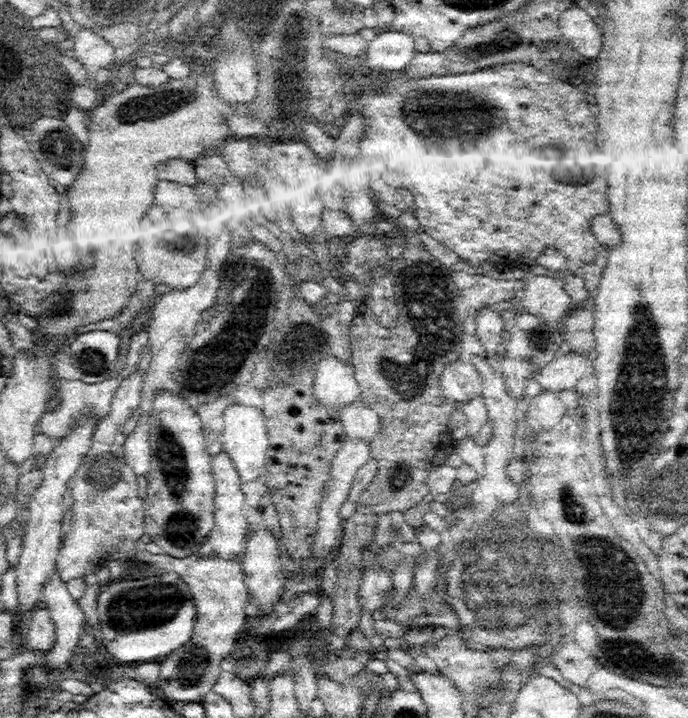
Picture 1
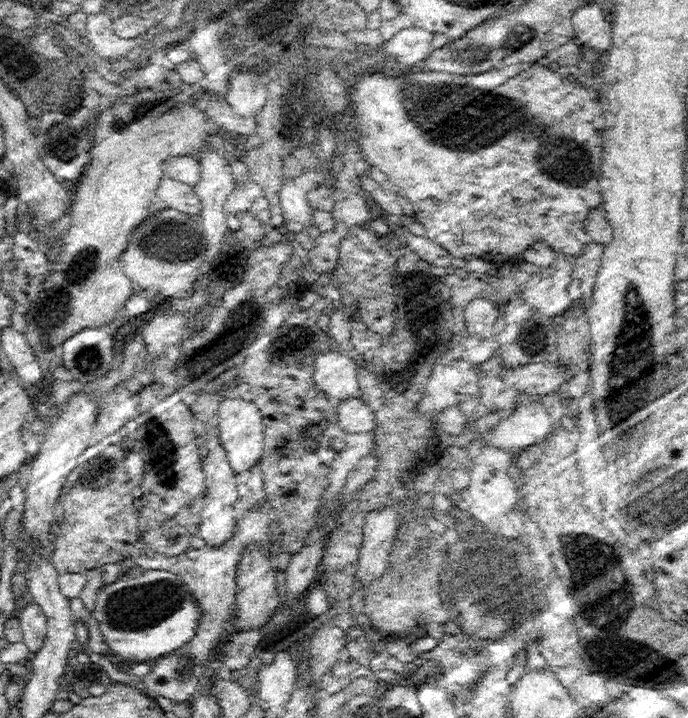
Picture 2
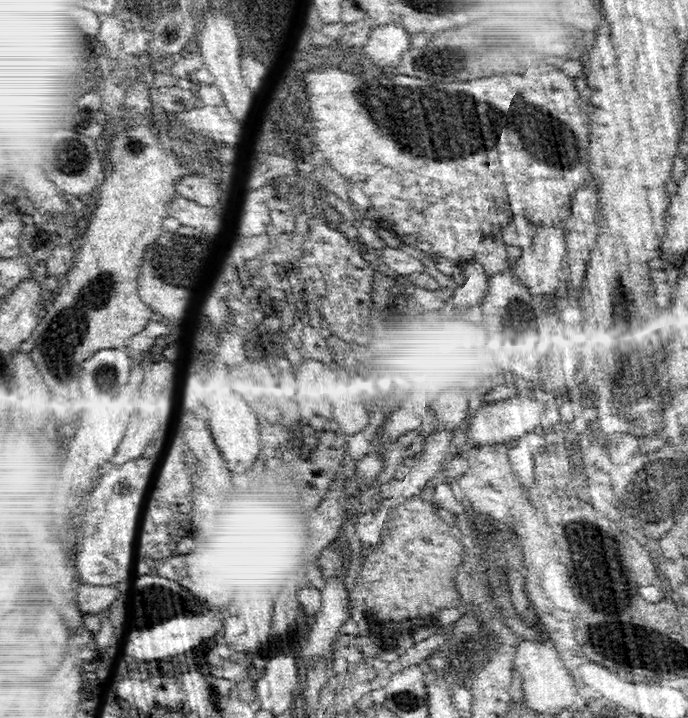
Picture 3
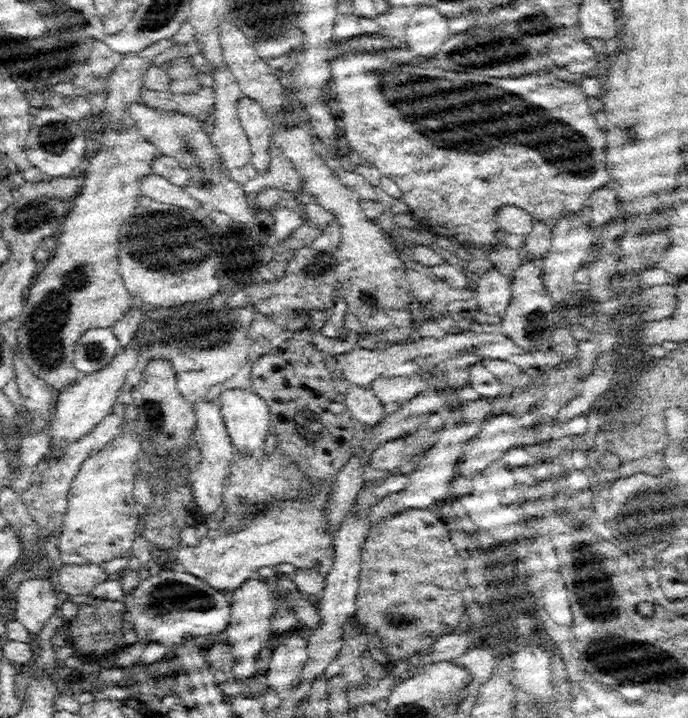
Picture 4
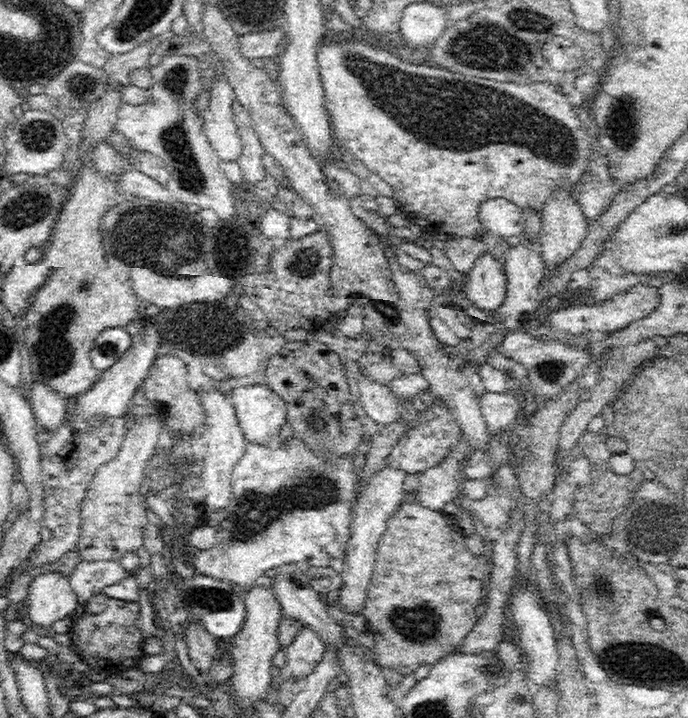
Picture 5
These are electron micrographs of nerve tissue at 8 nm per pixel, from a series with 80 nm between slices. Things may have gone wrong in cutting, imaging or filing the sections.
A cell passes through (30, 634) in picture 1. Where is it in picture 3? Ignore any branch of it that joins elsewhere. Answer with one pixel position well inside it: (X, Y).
(51, 630)

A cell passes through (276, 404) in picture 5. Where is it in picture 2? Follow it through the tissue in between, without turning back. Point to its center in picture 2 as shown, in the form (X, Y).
(241, 430)

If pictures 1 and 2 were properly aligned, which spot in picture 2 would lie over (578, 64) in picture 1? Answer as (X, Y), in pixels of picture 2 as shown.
(586, 63)

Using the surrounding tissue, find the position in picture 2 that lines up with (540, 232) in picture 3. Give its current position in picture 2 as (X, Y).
(556, 246)

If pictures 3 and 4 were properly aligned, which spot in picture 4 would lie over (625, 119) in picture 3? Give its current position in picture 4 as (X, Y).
(639, 133)

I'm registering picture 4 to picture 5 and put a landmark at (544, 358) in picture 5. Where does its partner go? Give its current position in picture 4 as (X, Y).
(533, 356)

